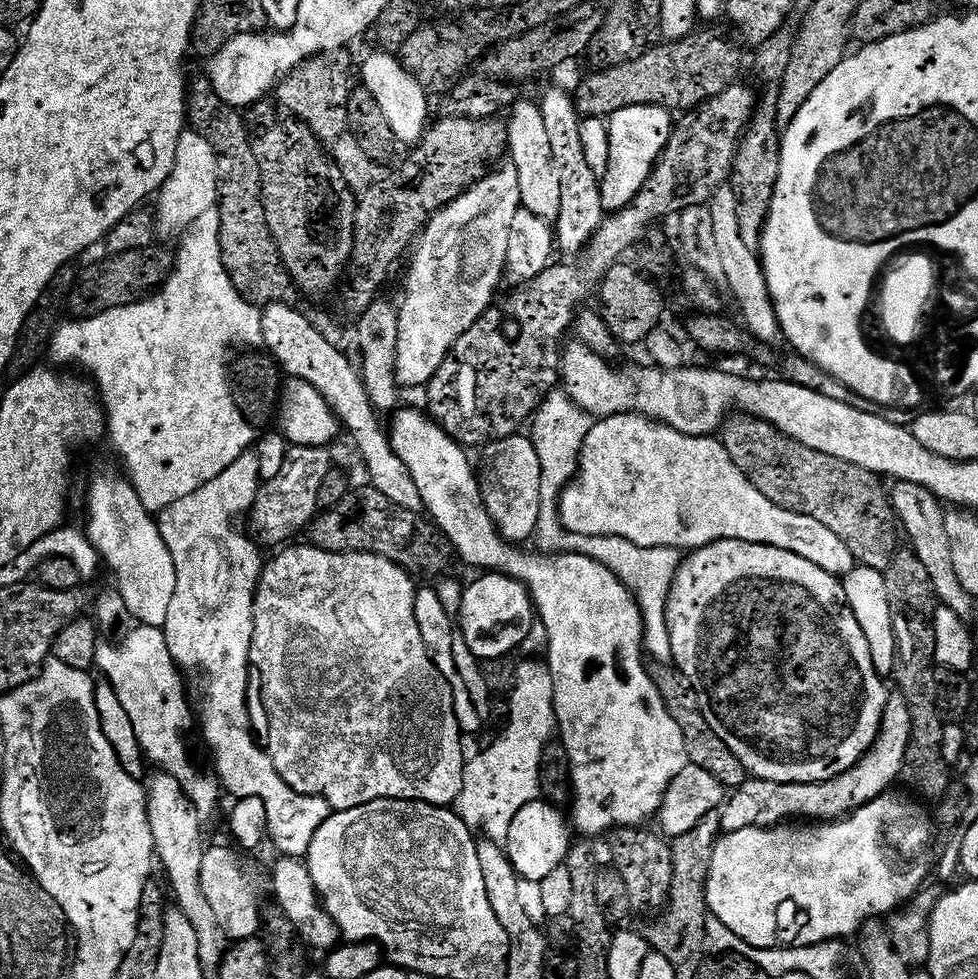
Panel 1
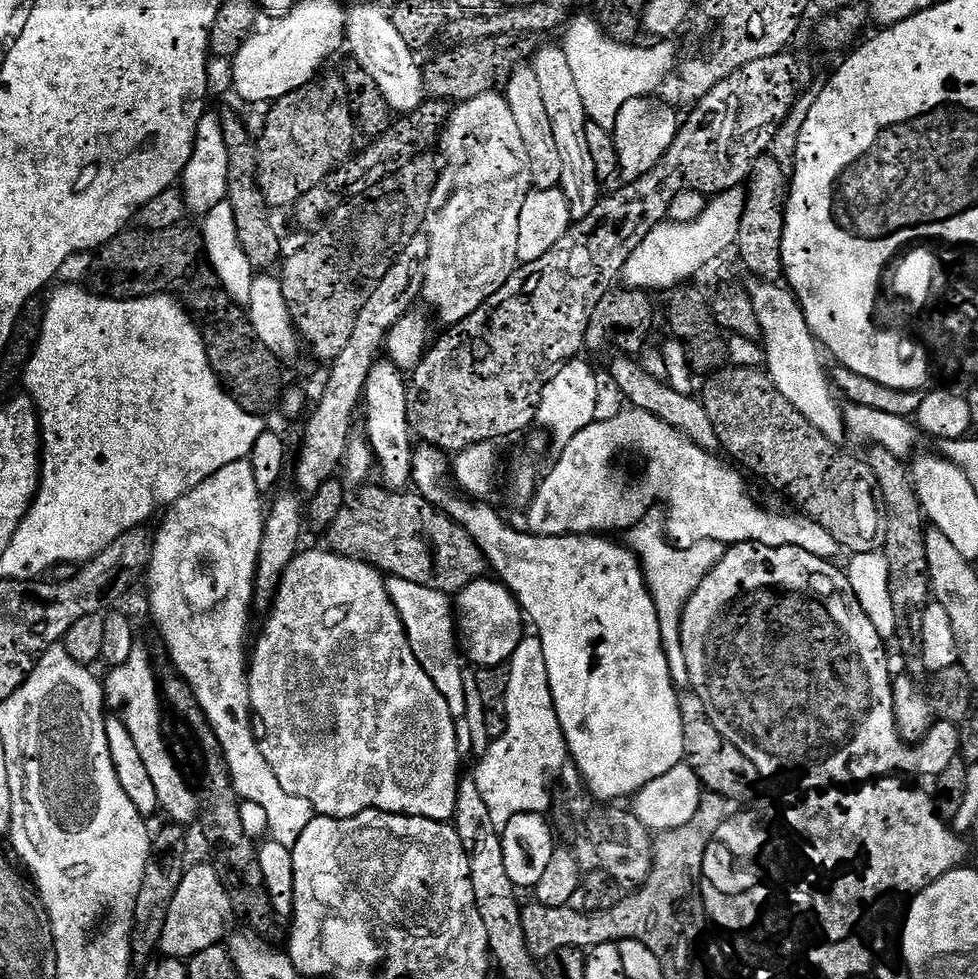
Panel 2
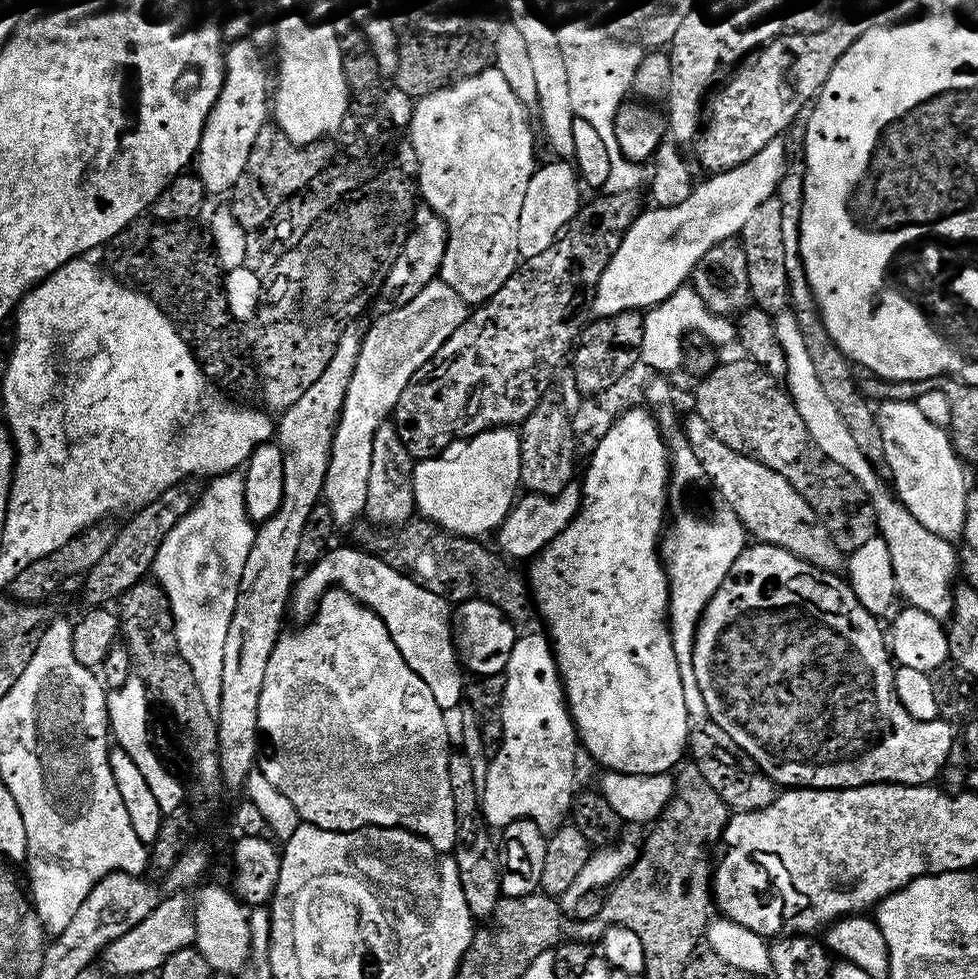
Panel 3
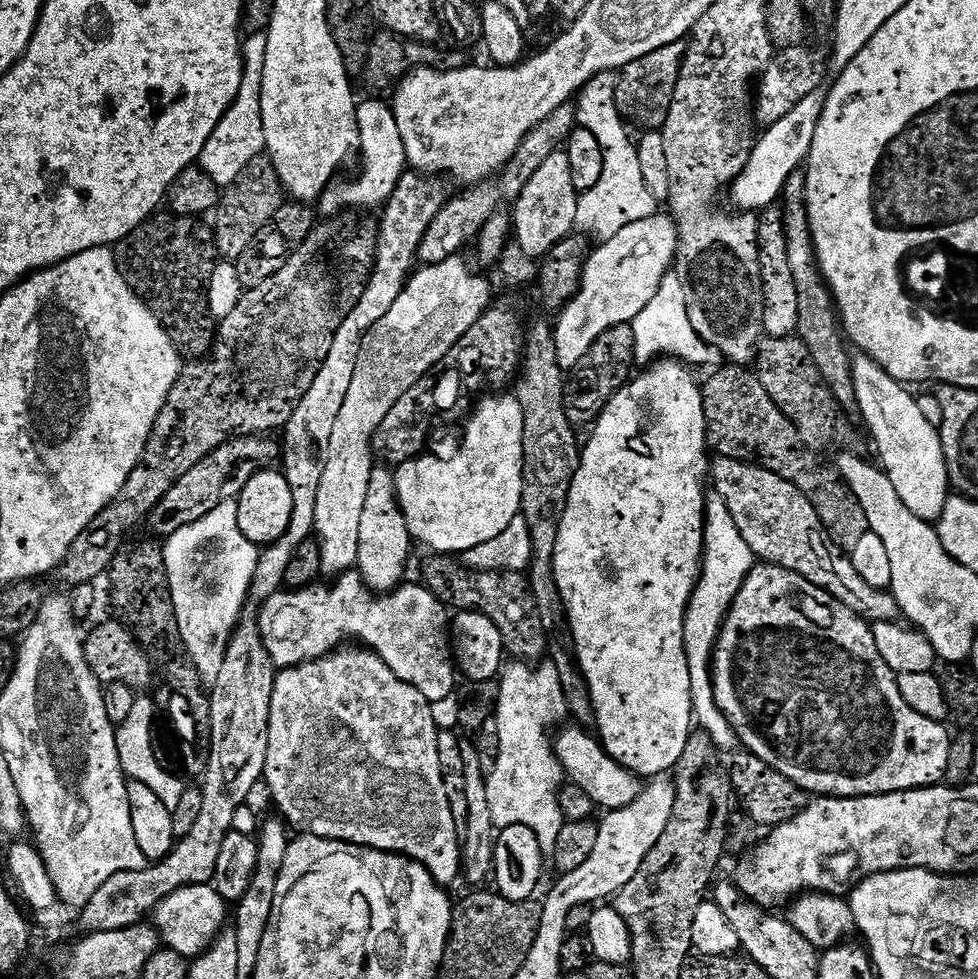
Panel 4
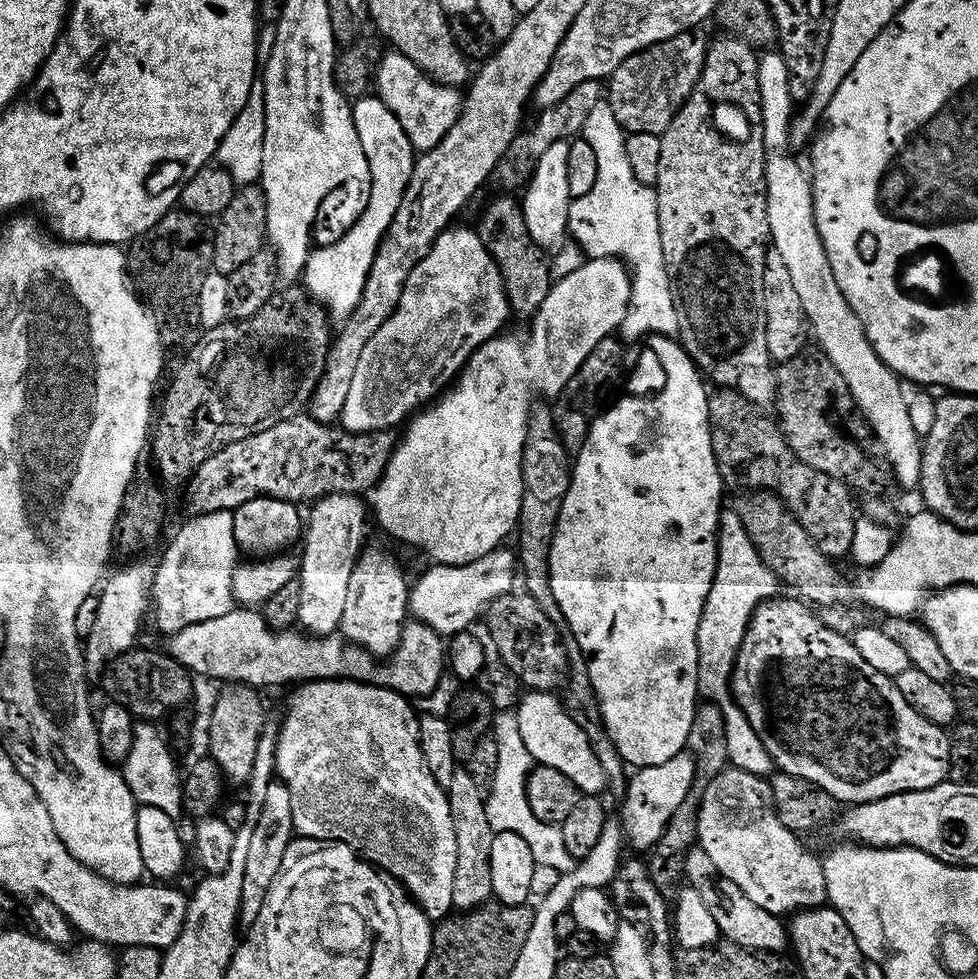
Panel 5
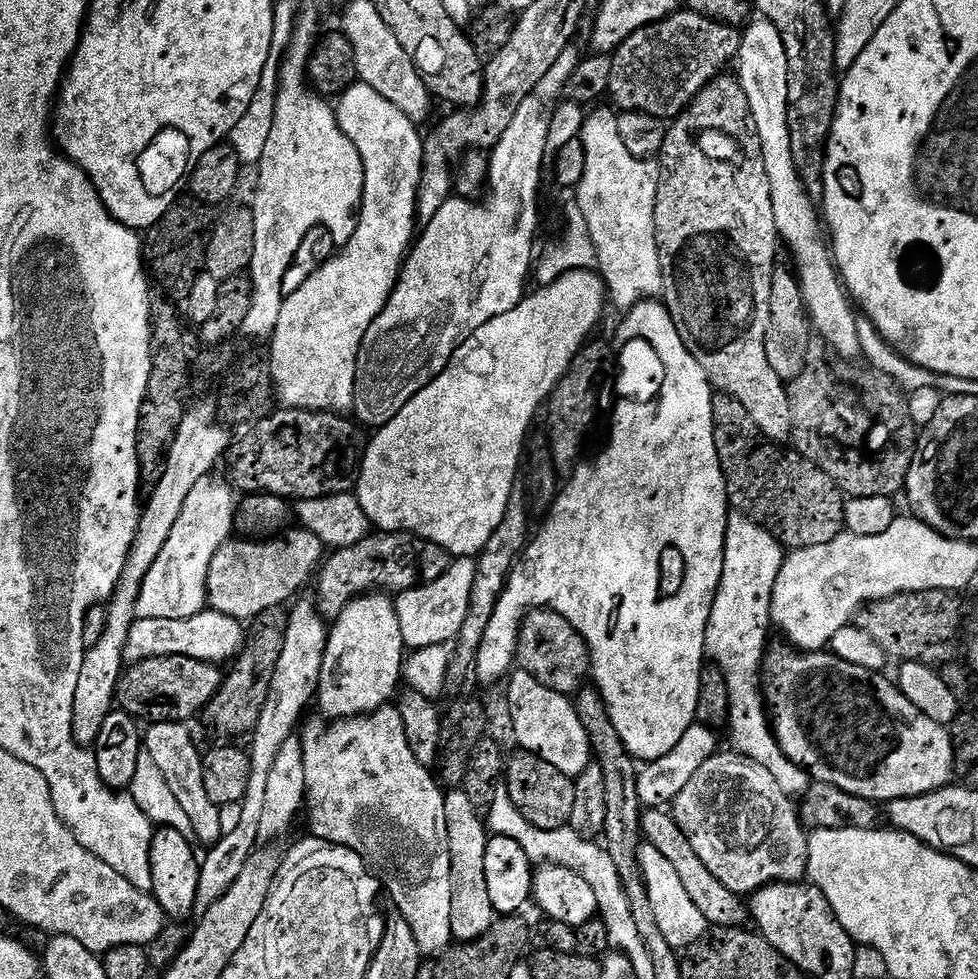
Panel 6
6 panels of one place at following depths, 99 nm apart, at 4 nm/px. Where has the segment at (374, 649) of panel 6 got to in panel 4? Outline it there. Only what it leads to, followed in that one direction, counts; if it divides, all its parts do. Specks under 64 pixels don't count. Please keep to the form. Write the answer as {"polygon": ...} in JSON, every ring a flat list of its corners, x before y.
{"polygon":[[388,466,373,467,366,486,366,503,362,505,362,519,358,525,358,558,355,567,373,593,389,593,401,586,408,568,408,555,414,541,406,526,406,518,396,497,396,477]]}

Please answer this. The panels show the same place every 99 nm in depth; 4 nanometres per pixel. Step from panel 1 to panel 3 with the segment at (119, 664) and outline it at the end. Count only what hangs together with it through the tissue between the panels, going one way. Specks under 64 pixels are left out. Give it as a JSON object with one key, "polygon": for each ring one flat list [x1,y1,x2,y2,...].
{"polygon":[[132,675,122,689,108,692,108,722,115,743,123,752,130,754,130,759,138,765,138,770,142,770,146,786,150,786,158,806,168,816,186,804,186,788,168,773,167,766,156,757,156,752,152,749,152,736,148,733,148,704,150,705,150,693,147,686,136,675]]}

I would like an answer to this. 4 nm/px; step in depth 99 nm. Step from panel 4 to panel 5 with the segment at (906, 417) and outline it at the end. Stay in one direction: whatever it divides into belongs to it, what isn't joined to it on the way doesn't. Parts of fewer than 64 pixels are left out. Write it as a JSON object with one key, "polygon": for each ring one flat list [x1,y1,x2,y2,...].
{"polygon":[[776,50,767,51,760,56,759,62,759,92,762,98,763,110,763,132,764,148,769,154,765,159,765,192,767,194,767,218,771,228,771,243,773,249,778,252,786,261,790,274,793,275,793,283,797,288,798,298,802,301,813,335,816,334,819,351,834,362,838,374,846,378,846,384,852,394,855,407,860,408,868,415,868,420,872,423,872,428,876,431,878,439,884,443,884,452,888,455,888,460,892,463,892,468,896,471,896,480,904,488,921,487,921,476,923,474,924,445,922,437,914,430,914,422,910,422,910,410,908,409,909,397,904,396,905,385,901,377,895,372,891,372,882,362,882,358,874,350,874,346,868,341,865,327,862,326,861,319,849,305,845,295,842,294,840,285,834,274,834,268,830,264,829,254,826,252,825,244,822,242,821,232,817,227,816,200,813,198,812,181,809,173,800,166,799,162,790,155,780,152,791,143,792,121,796,114,794,110,794,98,792,88,794,84,786,66,784,57]]}

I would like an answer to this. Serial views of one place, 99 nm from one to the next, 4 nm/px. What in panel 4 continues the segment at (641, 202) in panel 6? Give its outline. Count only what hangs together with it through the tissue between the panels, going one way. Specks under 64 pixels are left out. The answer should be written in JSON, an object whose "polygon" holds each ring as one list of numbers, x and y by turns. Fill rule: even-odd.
{"polygon":[[613,72,596,75,581,89,576,100,577,123,598,139,602,146,603,168,598,185,579,195,575,227,585,235,596,236,600,242,609,240,634,222,654,216,658,210,658,201,644,184,637,145,632,140,630,142,626,122,617,110,616,81,617,75],[669,272,660,283,655,298,651,300,632,321,631,326,635,334,635,361,647,365,658,355,673,356,685,365,721,367,724,357,718,349,708,346,697,331,694,330,689,320,689,311,686,310,685,287,681,278,675,272]]}

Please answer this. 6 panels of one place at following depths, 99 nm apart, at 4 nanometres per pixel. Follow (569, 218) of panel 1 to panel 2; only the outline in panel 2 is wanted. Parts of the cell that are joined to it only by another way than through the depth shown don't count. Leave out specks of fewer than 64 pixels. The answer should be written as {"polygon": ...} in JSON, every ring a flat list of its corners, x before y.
{"polygon":[[544,44,530,60,534,74,538,74,538,86,542,89,542,103,546,106,546,115,550,118,550,134,554,147,558,150,558,159,562,162,562,178,559,189,569,202,569,214,573,221,584,220,590,210,602,199,601,180,596,177,593,159,584,141,586,117,582,98,578,95,578,86,574,83,574,73,570,71,570,62,566,62,563,47,557,44]]}

